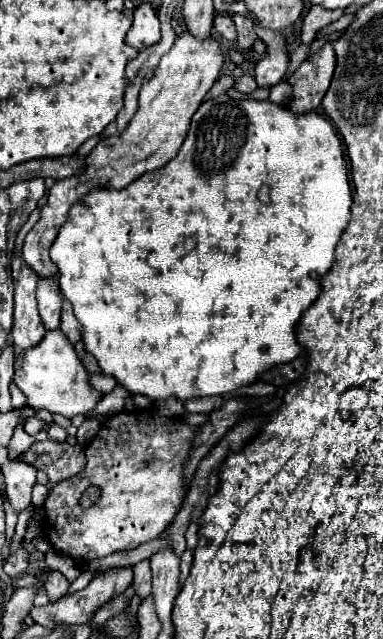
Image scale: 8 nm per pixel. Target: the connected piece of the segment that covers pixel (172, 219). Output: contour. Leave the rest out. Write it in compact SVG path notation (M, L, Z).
M219 95L197 109L179 155L165 167L147 171L123 189L89 191L87 199L81 199L81 205L69 211L69 219L51 247L51 259L59 267L61 291L71 301L75 317L83 327L83 343L87 351L95 355L103 373L113 375L119 385L131 391L131 395L145 395L153 401L165 397L185 401L201 395L223 395L255 383L263 371L279 363L289 363L303 351L295 327L303 311L321 293L319 277L329 271L335 259L335 245L349 223L349 209L351 189L341 141L325 115L315 111L309 111L309 115L293 115L287 107L271 101L229 99L227 95Z

